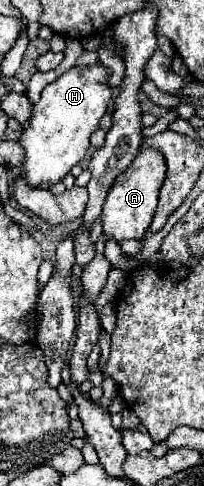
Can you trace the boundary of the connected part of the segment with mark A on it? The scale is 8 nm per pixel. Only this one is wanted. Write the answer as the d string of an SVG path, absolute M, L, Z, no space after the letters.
M143 148L137 152L137 156L129 164L129 168L115 178L115 182L107 194L107 200L103 204L105 236L113 236L121 244L123 240L129 240L129 238L139 240L147 232L147 228L153 220L155 208L157 208L157 196L159 196L159 188L165 180L165 172L167 172L167 164L165 164L163 154L157 148Z

